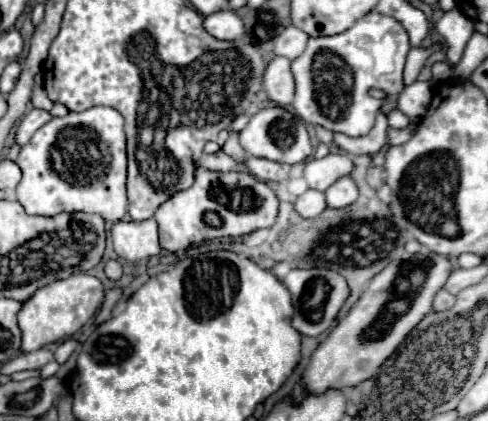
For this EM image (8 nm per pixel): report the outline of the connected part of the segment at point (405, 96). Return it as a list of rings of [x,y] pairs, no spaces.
[[[413,82],[411,86],[405,86],[397,98],[397,108],[413,122],[417,124],[431,102],[431,84],[429,82]]]

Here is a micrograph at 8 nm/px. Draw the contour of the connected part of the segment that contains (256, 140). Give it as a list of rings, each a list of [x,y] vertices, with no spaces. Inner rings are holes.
[[[281,106],[263,108],[255,116],[251,116],[249,124],[239,134],[239,142],[245,148],[245,152],[251,154],[251,156],[267,158],[267,160],[275,160],[275,162],[285,162],[285,164],[303,162],[313,152],[305,124],[297,116],[293,116],[291,112],[281,108]]]

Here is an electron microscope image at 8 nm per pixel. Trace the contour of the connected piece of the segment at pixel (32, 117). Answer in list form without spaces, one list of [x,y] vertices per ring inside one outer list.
[[[33,108],[33,110],[19,122],[19,128],[17,128],[17,144],[25,146],[25,144],[31,140],[31,136],[33,136],[43,124],[47,124],[51,118],[53,118],[51,112]]]

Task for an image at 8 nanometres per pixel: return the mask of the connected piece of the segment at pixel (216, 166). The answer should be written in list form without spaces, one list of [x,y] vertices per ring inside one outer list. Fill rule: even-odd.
[[[219,150],[217,154],[205,154],[201,160],[201,166],[205,166],[207,170],[217,170],[217,172],[231,172],[237,170],[237,164],[233,158],[229,158],[223,150]]]

